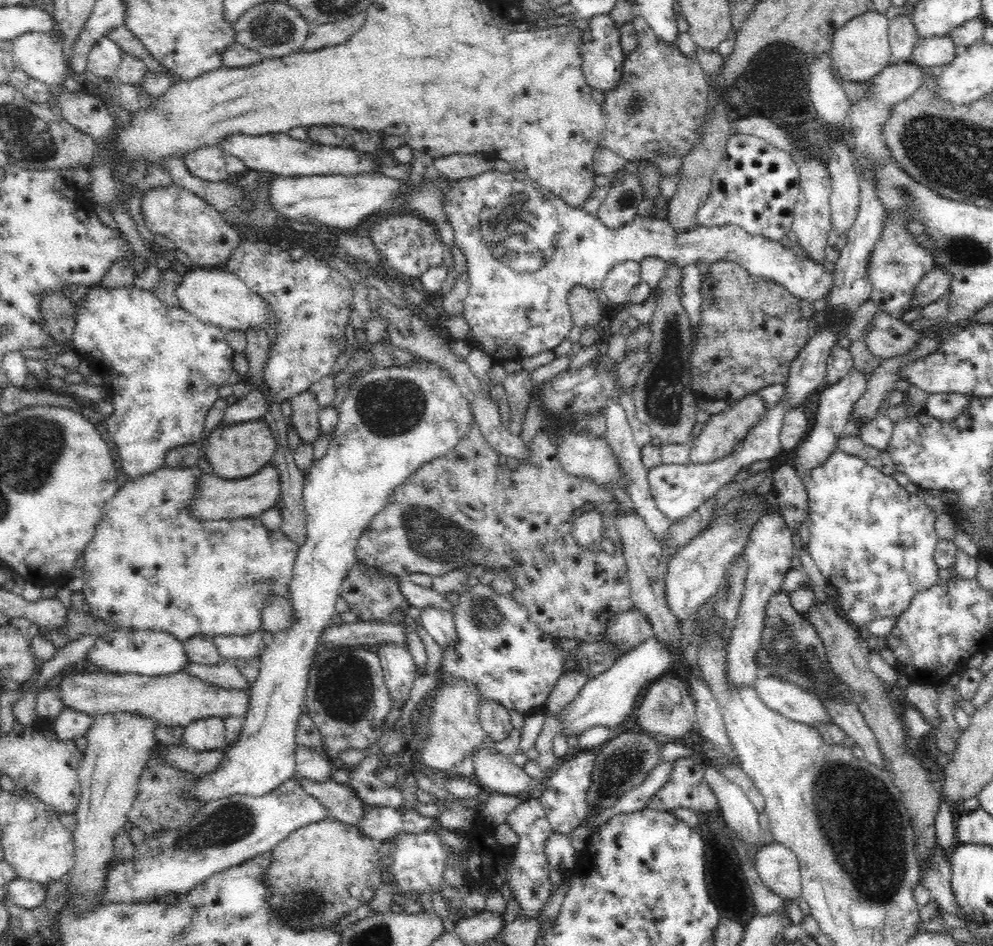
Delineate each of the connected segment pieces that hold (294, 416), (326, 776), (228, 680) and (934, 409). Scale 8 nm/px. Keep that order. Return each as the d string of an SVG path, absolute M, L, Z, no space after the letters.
M304 391L291 399L292 413L288 417L291 426L304 443L313 443L320 436L319 410L312 392Z
M296 748L295 767L295 772L300 773L302 777L320 784L332 781L330 773L336 769L333 761L321 751L308 748Z
M223 660L220 664L213 666L189 662L183 672L224 690L250 691L253 685L252 683L249 684L248 680L242 676L239 664L232 663L231 661Z
M955 392L928 394L926 414L939 421L951 421L971 406L971 396Z

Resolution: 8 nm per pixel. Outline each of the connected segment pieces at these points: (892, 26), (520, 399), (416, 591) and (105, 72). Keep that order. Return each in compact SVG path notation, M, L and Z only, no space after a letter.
M898 15L889 20L891 54L900 61L908 61L916 46L918 31L909 15Z
M522 369L517 373L507 374L501 384L505 389L510 407L508 431L512 432L514 436L519 436L528 403L531 400L531 391L533 389L531 375L527 370Z
M408 574L398 577L399 589L410 605L419 608L442 608L454 614L454 604L446 600L445 596L436 592L432 587L426 588L410 581Z
M104 36L94 43L87 54L87 68L102 79L113 79L124 51L113 40Z

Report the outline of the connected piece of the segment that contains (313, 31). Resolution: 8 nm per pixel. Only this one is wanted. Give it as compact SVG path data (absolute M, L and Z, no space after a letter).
M360 11L333 23L312 24L302 51L315 51L330 45L342 44L364 24L366 14L367 11Z

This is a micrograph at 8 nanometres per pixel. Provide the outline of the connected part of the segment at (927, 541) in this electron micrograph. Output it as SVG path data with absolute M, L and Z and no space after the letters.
M835 450L826 462L818 464L802 477L806 492L808 493L808 518L806 518L807 526L809 527L810 536L809 543L806 544L806 548L811 554L815 564L819 568L821 574L826 577L826 582L830 583L831 587L834 587L834 591L839 595L839 611L847 618L852 626L857 628L867 627L870 622L876 618L884 617L898 617L902 612L908 609L914 596L917 596L919 592L932 588L934 585L940 582L938 577L938 565L933 559L934 551L940 540L936 531L934 530L934 521L936 520L937 513L932 511L924 501L918 497L917 493L912 494L906 491L906 488L900 486L892 478L892 475L888 476L881 470L870 466L865 460L858 458L852 454L848 454L841 450Z

